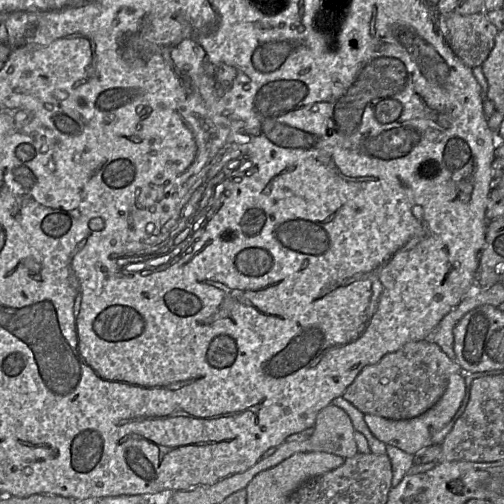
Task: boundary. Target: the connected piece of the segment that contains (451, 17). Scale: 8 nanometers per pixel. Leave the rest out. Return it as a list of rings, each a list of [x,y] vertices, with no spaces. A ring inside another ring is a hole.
[[[456,12],[438,13],[437,28],[452,52],[470,69],[479,67],[489,56],[498,33],[486,12],[460,15]]]

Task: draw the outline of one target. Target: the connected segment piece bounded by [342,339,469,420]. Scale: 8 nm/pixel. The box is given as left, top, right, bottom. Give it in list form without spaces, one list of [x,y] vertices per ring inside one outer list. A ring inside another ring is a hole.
[[[425,339],[422,341],[413,341],[405,344],[402,348],[399,350],[388,353],[385,356],[381,358],[381,360],[375,364],[366,366],[360,374],[355,378],[355,380],[347,387],[345,392],[343,393],[343,396],[348,402],[350,402],[352,405],[354,405],[360,412],[363,414],[371,414],[371,415],[376,415],[380,416],[383,418],[391,419],[391,420],[405,420],[405,419],[411,419],[417,416],[422,415],[425,413],[427,410],[429,410],[432,406],[434,406],[439,399],[442,397],[444,394],[449,377],[454,374],[454,373],[459,373],[462,376],[464,376],[465,373],[469,373],[468,371],[463,370],[460,365],[457,363],[455,360],[451,360],[437,345],[435,342],[433,342],[431,339]]]

